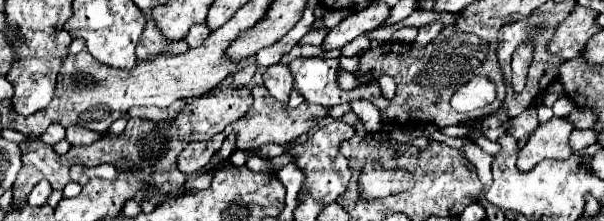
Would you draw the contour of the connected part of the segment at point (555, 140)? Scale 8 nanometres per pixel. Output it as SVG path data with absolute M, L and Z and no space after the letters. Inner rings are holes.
M553 117L551 121L541 123L529 137L527 145L519 151L519 171L531 171L543 159L569 159L569 155L573 153L567 141L571 131L573 125L567 119Z

